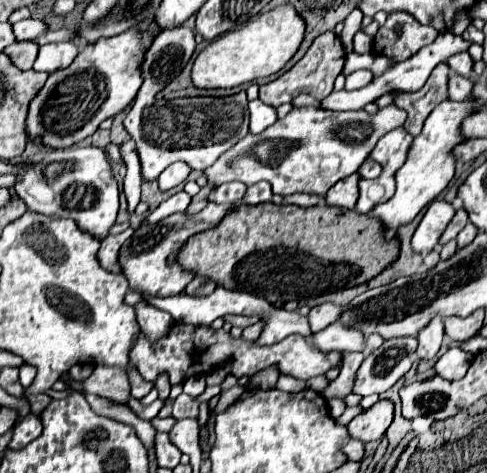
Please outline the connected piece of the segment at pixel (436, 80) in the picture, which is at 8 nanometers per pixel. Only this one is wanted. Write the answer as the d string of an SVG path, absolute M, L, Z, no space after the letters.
M443 62L431 72L427 84L421 90L417 90L417 92L391 92L391 96L395 98L393 104L407 112L405 130L411 136L417 136L423 128L425 118L431 114L431 110L435 106L439 106L443 100L447 100L449 72L451 72L451 68L447 68L447 64Z

